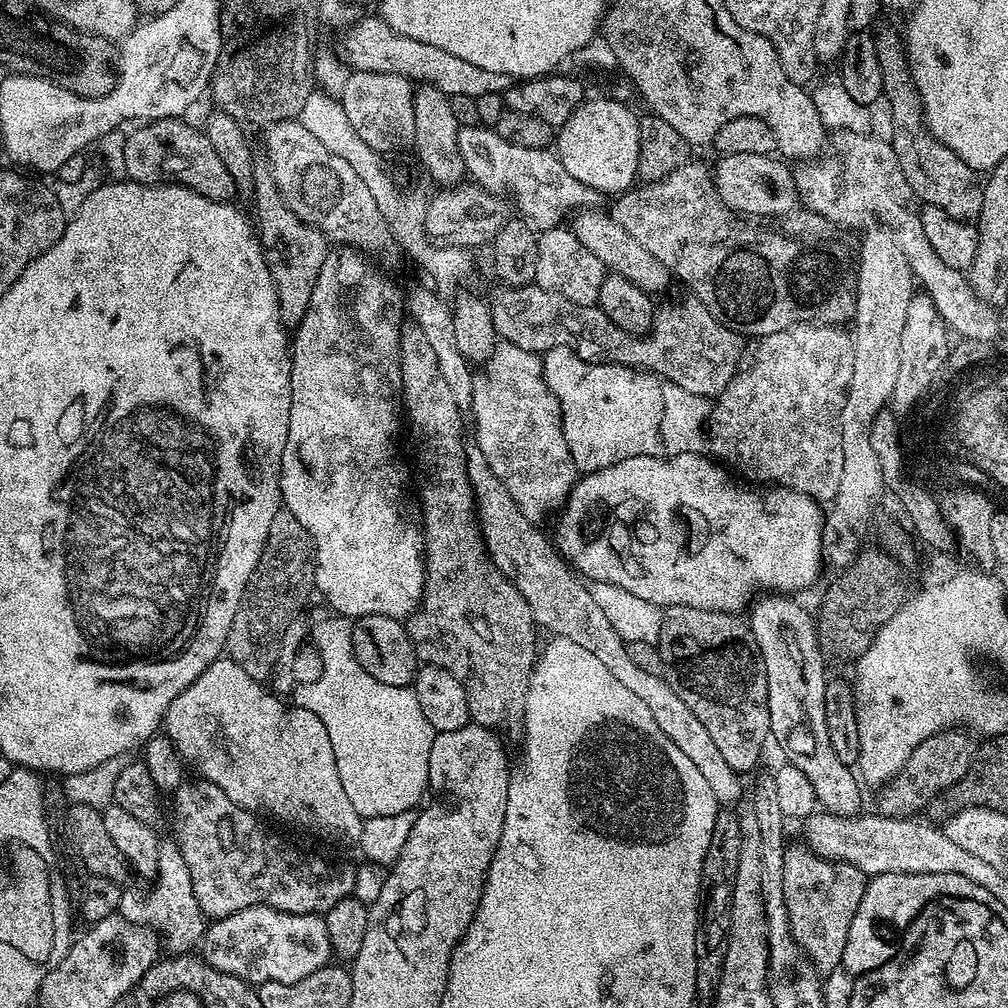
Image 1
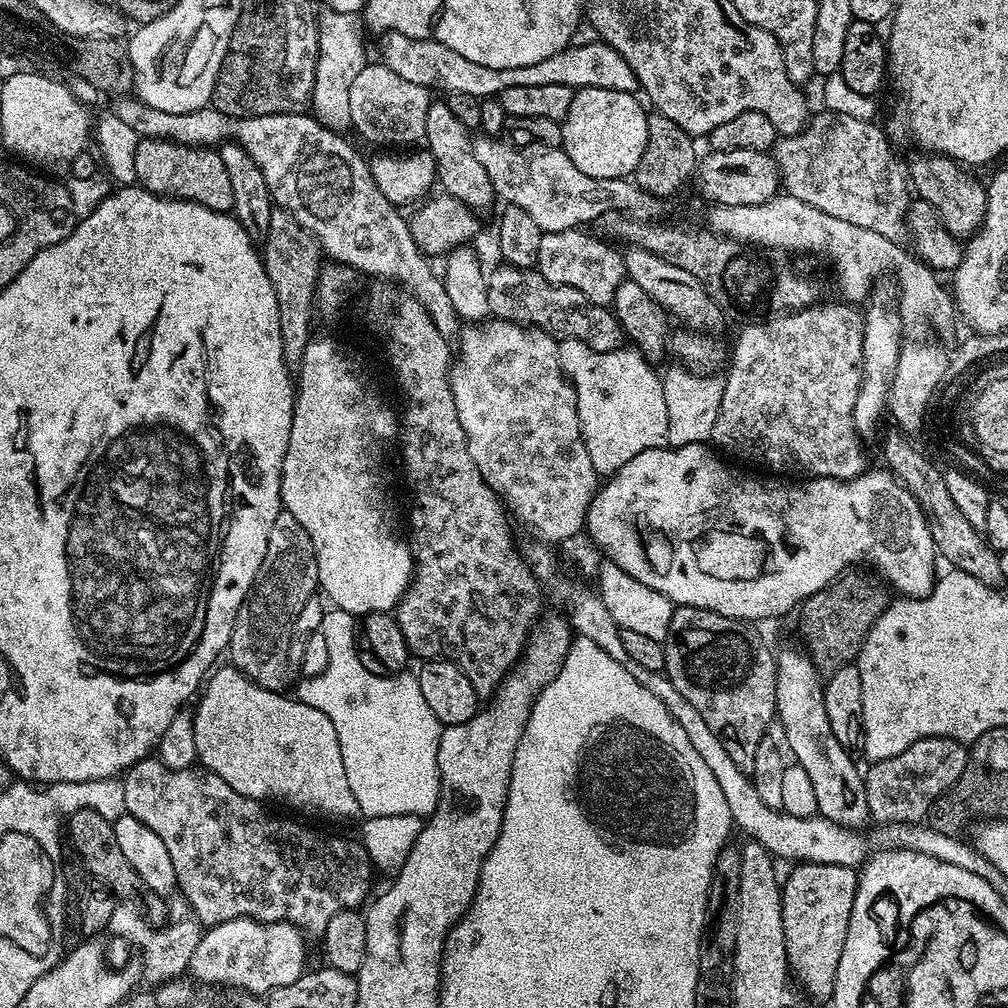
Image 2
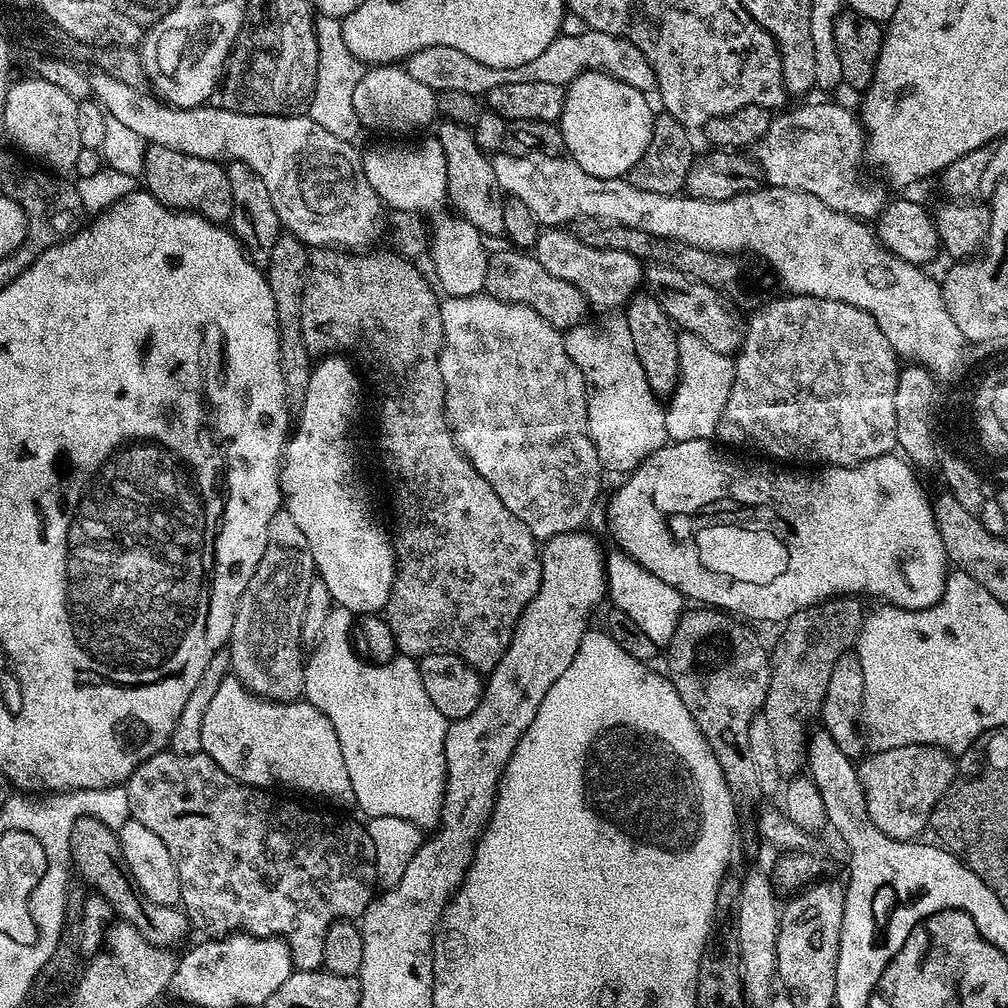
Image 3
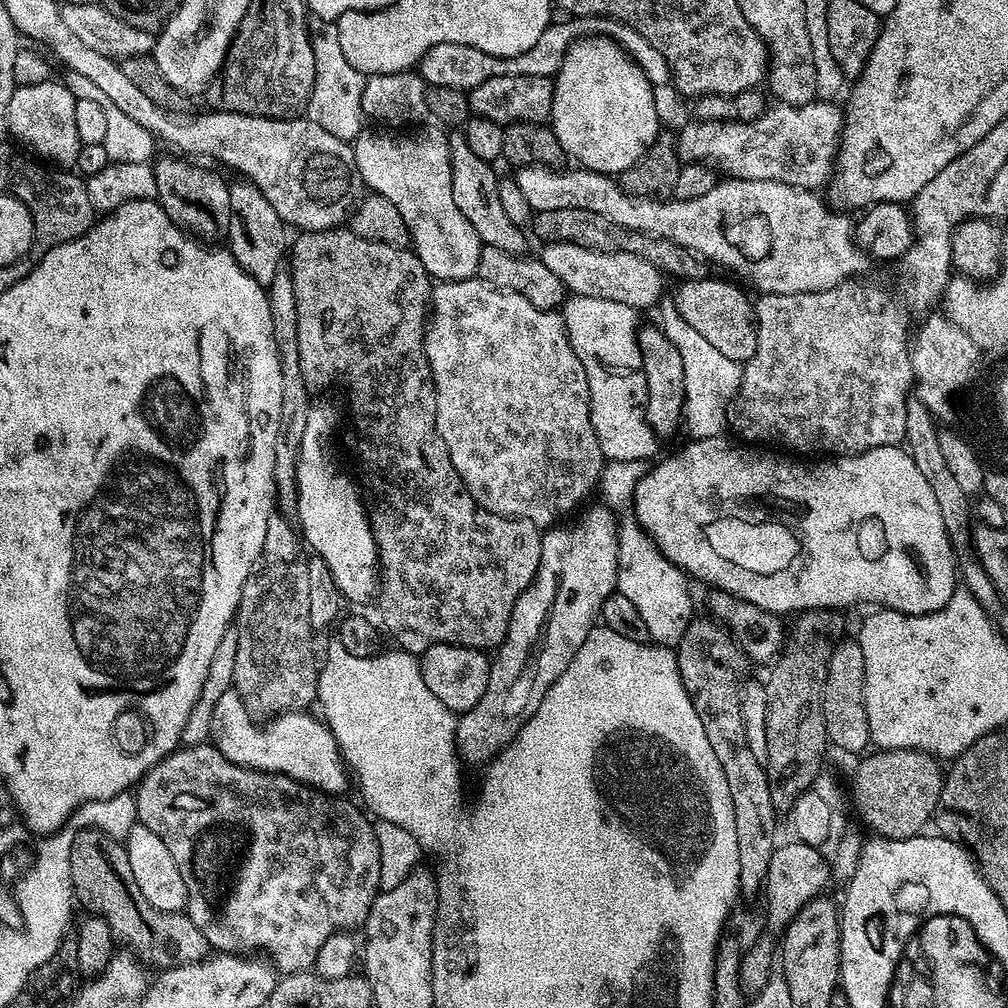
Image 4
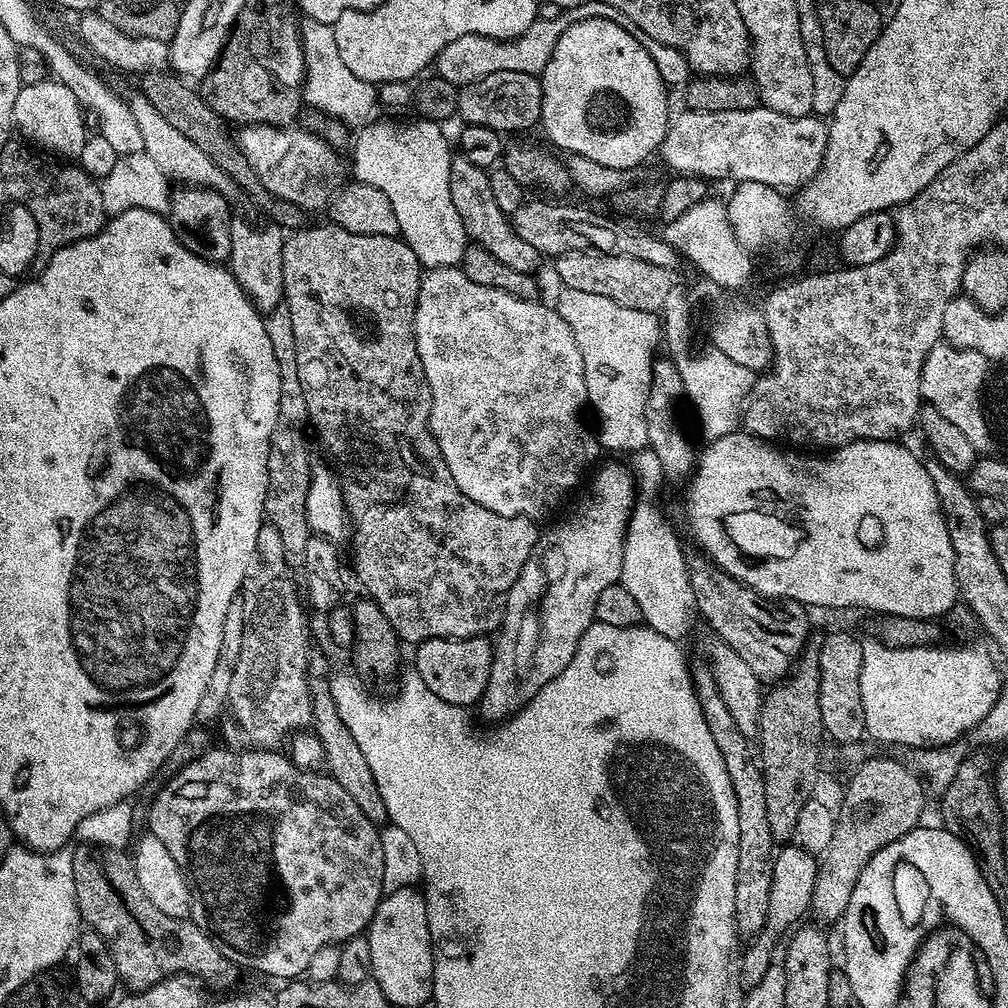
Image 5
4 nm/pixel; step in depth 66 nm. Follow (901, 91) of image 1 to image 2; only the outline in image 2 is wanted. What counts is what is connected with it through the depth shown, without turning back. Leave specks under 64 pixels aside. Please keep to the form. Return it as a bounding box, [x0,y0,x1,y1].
[910,152,987,238]

